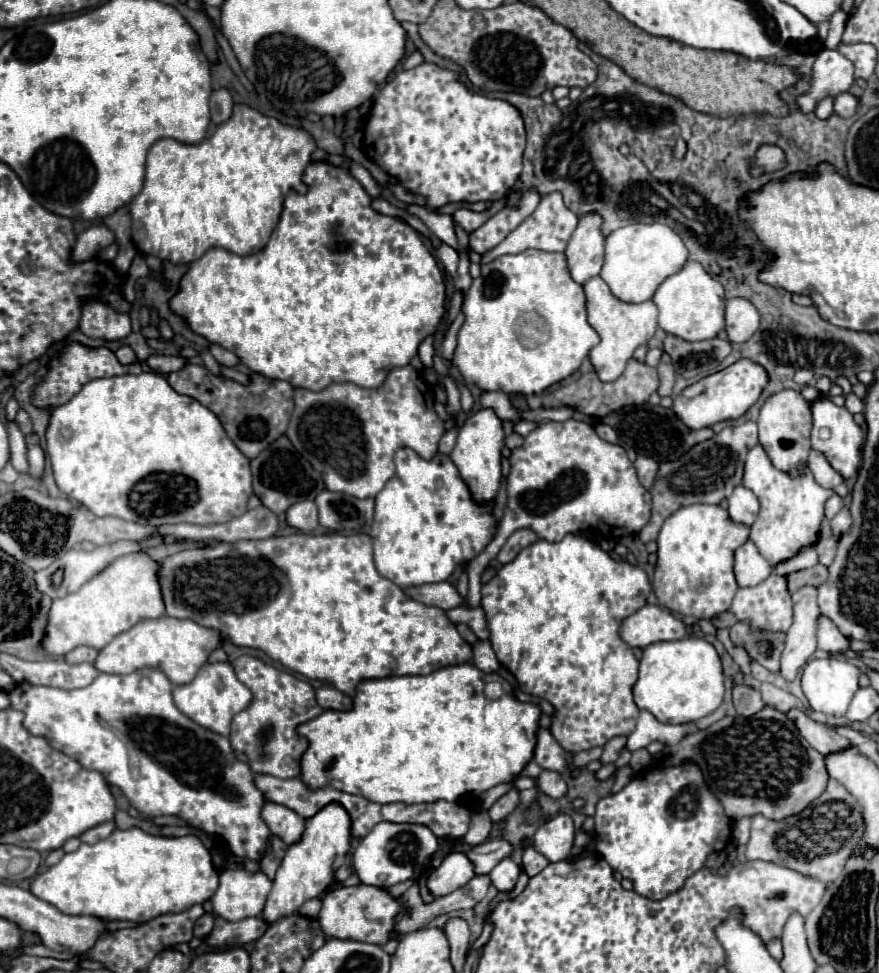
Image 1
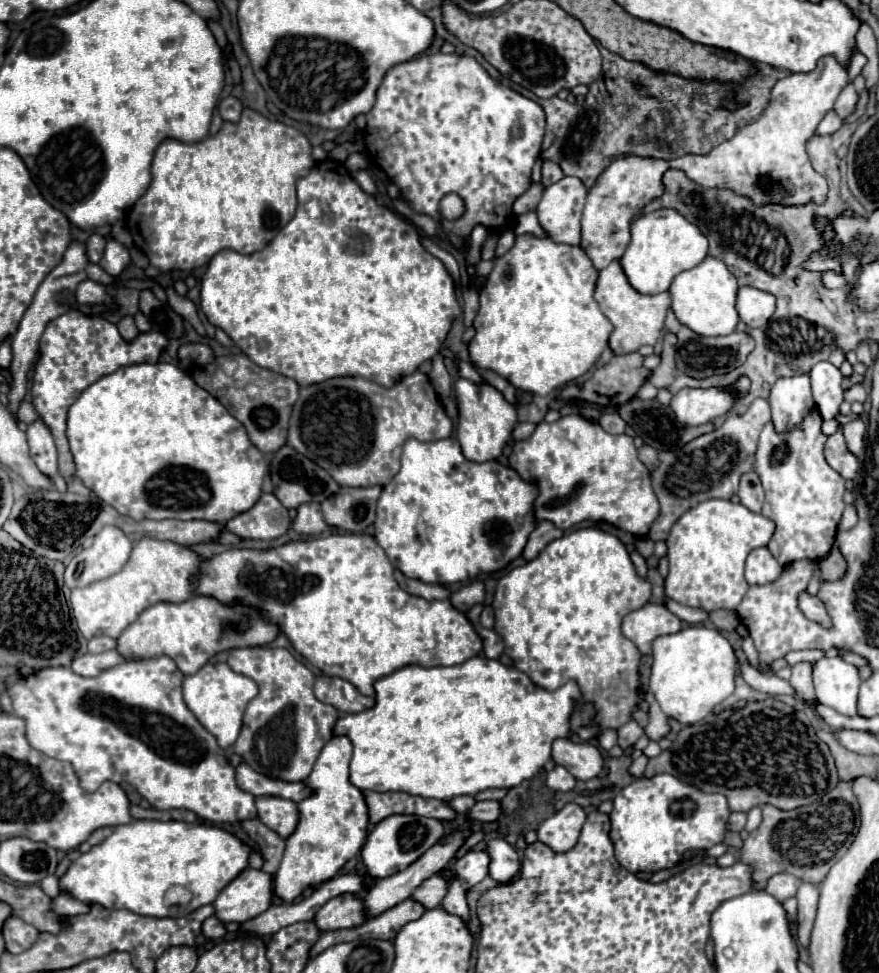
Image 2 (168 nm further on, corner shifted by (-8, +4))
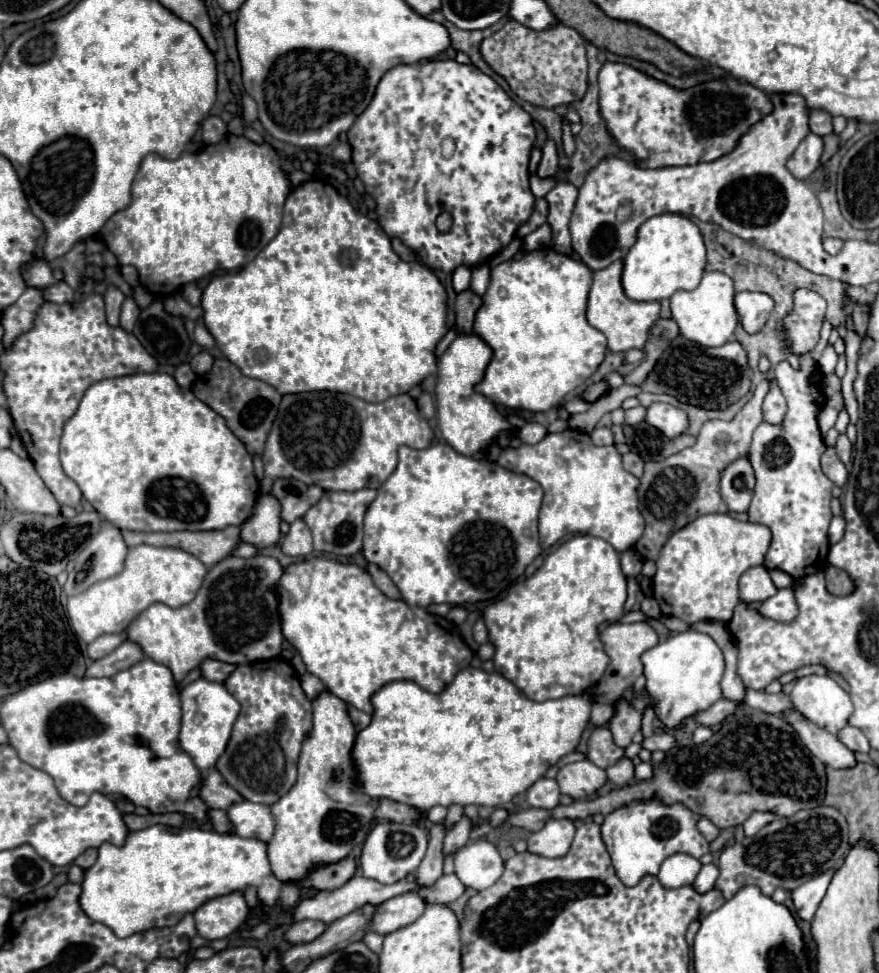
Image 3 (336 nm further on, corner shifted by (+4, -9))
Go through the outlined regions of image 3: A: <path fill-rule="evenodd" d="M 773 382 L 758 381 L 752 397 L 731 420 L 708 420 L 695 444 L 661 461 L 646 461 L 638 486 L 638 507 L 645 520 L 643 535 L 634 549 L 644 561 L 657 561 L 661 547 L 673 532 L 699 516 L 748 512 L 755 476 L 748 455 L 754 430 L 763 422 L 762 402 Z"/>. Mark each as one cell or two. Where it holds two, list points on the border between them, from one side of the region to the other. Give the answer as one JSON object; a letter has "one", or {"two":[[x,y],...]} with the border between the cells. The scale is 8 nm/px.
{"A":{"two":[[747,457],[742,456],[735,459],[720,475],[720,495],[729,511]]}}

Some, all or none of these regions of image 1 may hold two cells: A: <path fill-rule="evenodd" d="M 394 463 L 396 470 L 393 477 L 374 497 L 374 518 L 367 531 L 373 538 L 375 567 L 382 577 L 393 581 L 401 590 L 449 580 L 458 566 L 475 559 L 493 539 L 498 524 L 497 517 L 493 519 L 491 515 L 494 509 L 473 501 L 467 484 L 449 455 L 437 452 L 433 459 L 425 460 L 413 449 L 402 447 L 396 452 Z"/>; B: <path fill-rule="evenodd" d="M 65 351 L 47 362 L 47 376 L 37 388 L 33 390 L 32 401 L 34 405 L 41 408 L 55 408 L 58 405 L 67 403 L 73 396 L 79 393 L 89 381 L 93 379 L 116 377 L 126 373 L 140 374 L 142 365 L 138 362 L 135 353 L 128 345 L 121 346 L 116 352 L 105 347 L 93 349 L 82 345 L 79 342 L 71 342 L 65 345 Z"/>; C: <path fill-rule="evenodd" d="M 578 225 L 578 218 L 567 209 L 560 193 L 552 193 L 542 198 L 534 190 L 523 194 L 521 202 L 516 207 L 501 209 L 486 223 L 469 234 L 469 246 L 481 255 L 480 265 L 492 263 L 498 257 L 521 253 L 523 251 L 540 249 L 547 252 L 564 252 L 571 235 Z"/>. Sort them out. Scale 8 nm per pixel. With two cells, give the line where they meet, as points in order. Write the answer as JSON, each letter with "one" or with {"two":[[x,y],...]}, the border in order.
{"A":"one","B":{"two":[[115,352],[114,355],[122,364],[127,365],[137,362]]},"C":{"two":[[542,198],[521,222],[482,256]]}}

